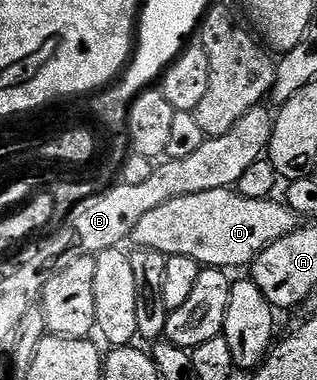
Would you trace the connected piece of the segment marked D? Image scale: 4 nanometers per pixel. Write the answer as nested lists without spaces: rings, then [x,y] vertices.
[[[235,188],[215,189],[214,191],[198,191],[198,195],[182,195],[162,203],[162,207],[154,207],[154,211],[146,211],[142,219],[138,219],[138,227],[134,227],[131,240],[139,248],[150,251],[162,251],[169,258],[174,255],[186,255],[194,259],[201,267],[211,267],[225,271],[233,271],[239,265],[251,266],[270,243],[290,235],[298,227],[298,218],[286,203],[280,205],[276,199],[246,199]]]

